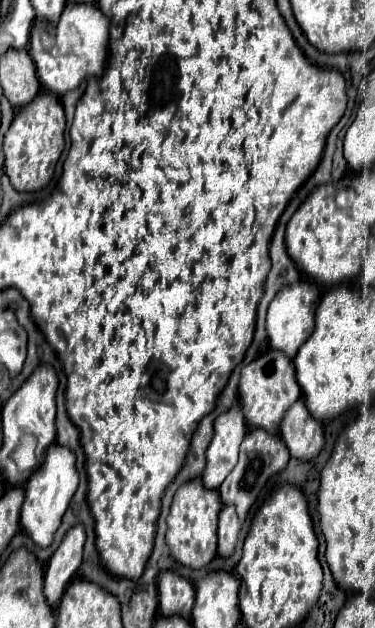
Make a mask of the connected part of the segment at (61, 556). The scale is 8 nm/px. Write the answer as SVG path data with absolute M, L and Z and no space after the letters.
M76 525L72 527L66 537L62 539L60 547L54 551L46 565L46 575L44 575L44 597L48 605L58 605L66 585L72 581L74 573L78 571L82 563L82 549L84 549L84 527Z

